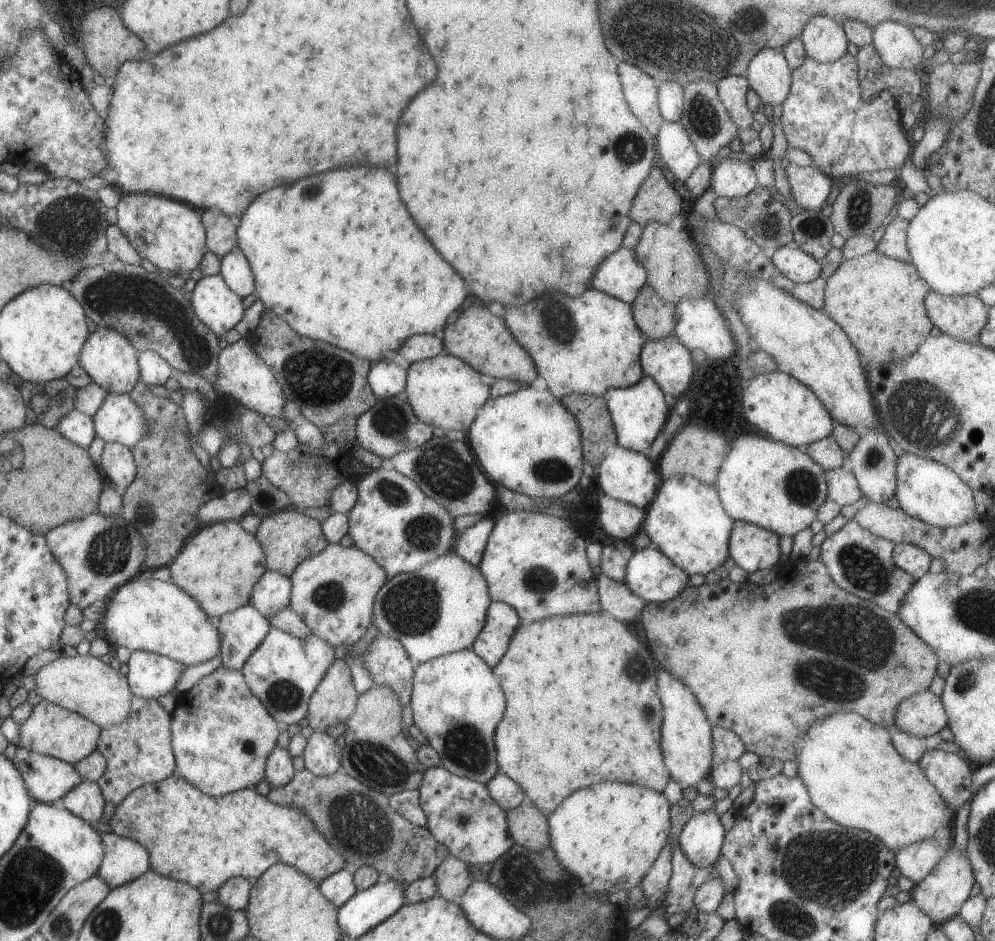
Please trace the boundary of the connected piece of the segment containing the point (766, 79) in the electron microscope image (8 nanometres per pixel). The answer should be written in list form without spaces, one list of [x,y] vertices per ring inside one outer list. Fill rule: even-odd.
[[[764,49],[750,61],[746,77],[749,80],[749,88],[755,90],[760,96],[761,104],[774,107],[777,104],[783,104],[788,96],[791,89],[792,71],[781,49]]]

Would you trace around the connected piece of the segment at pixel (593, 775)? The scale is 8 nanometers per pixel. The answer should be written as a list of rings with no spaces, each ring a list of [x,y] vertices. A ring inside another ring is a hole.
[[[606,612],[553,616],[538,622],[521,623],[511,638],[503,659],[493,668],[507,700],[505,715],[498,723],[494,735],[500,772],[506,773],[519,787],[522,787],[528,802],[532,802],[544,814],[550,815],[560,806],[563,800],[574,794],[576,790],[598,784],[598,782],[618,780],[663,793],[667,782],[670,782],[671,776],[665,767],[661,747],[664,707],[662,701],[658,698],[658,694],[656,694],[656,690],[658,690],[656,668],[658,667],[659,664],[650,648],[642,646],[640,640],[628,630],[626,623],[608,616]]]

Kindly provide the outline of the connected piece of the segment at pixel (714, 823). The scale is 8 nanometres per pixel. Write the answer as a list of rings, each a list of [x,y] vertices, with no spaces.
[[[714,809],[695,813],[684,825],[679,845],[686,858],[699,869],[714,867],[724,844],[726,830]]]

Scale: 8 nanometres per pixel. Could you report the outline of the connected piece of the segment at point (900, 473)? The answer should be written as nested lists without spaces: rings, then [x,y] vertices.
[[[904,453],[897,459],[897,491],[895,497],[899,500],[901,509],[914,518],[940,528],[957,527],[969,523],[979,515],[976,513],[974,492],[953,470],[936,461]]]

